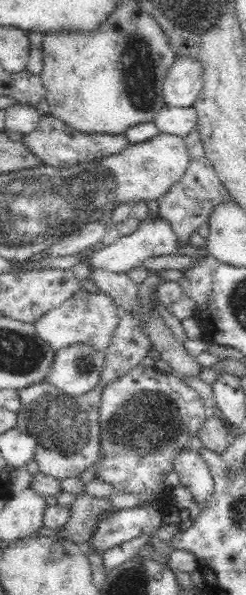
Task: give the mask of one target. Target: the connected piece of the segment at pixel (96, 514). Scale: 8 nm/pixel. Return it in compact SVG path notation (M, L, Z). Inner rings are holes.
M77 494L73 503L69 505L69 519L57 532L57 538L71 541L82 546L89 535L93 533L93 527L97 527L97 519L113 507L103 498L93 497L89 494Z

